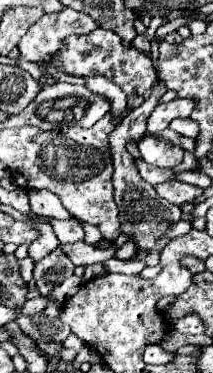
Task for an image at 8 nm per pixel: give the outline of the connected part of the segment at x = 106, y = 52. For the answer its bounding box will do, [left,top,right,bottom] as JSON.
[55,30,157,96]

